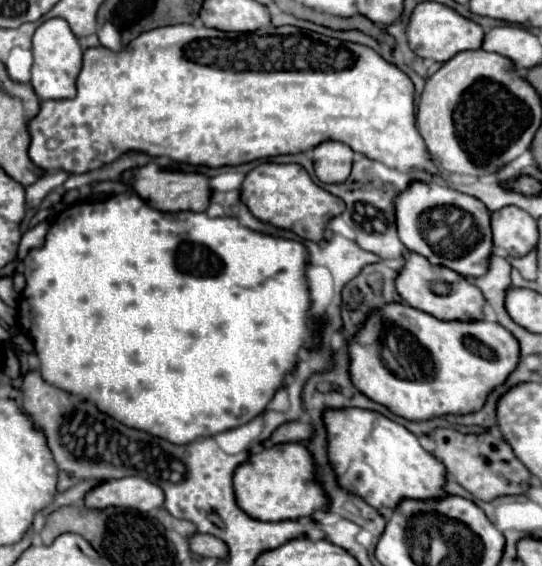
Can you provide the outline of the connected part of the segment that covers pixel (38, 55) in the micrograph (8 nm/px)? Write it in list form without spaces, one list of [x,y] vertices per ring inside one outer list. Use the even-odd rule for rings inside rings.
[[[64,19],[44,21],[32,41],[34,65],[32,65],[32,89],[40,99],[72,99],[76,95],[76,77],[82,67],[82,47]]]

